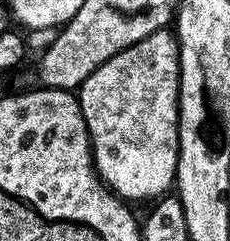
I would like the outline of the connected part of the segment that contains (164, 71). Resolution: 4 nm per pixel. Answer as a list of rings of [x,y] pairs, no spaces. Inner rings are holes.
[[[169,29],[152,32],[144,40],[100,64],[84,80],[76,97],[90,133],[94,165],[103,182],[123,200],[145,194],[162,196],[175,185],[178,172],[178,39]]]

